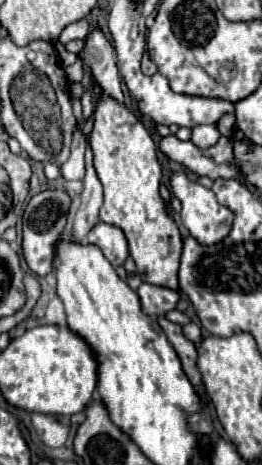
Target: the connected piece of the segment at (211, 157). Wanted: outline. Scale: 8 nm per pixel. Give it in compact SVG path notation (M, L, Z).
M174 135L164 137L160 149L166 157L178 161L196 175L208 175L210 179L240 179L240 167L234 157L234 139L220 137L220 141L208 149L198 149L192 141L178 141Z

